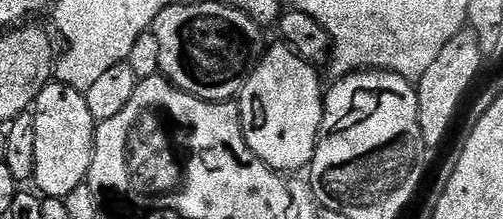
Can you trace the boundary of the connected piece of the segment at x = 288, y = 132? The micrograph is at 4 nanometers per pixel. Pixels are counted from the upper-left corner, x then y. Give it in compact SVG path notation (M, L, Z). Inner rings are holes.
M279 45L280 47L269 46L264 54L260 56L260 62L257 63L256 68L248 75L248 79L244 82L244 88L240 91L238 96L238 106L240 108L240 124L242 125L242 133L246 137L246 145L250 145L250 149L254 149L256 156L262 160L268 167L274 171L281 173L289 173L288 171L300 171L311 164L314 153L316 152L316 141L320 138L320 126L324 120L324 96L325 92L320 91L320 79L316 76L317 68L311 63L307 63L297 51L293 51L287 45Z

